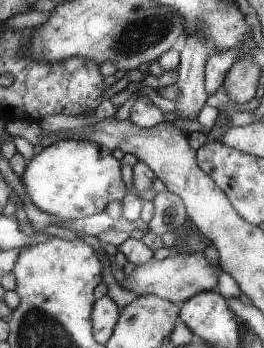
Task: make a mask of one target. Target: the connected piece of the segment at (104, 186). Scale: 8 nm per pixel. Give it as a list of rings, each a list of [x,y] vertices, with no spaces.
[[[60,140],[40,150],[36,157],[32,157],[32,161],[27,161],[21,180],[28,199],[38,209],[50,215],[56,215],[62,221],[84,219],[84,217],[99,214],[111,201],[124,199],[127,192],[126,183],[120,175],[120,161],[112,157],[112,153],[106,147],[100,147],[98,143],[86,140]]]

